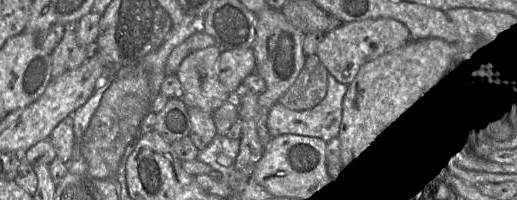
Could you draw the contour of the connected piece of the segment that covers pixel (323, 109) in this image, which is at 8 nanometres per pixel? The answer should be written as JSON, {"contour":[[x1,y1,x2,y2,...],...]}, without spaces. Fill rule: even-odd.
{"contour":[[332,74,327,76,327,93,324,99,311,109,290,110,276,102,270,109,267,118,267,128,272,138,282,134,296,134,318,137,328,142,338,136,342,118,342,100,348,85,338,82]]}

